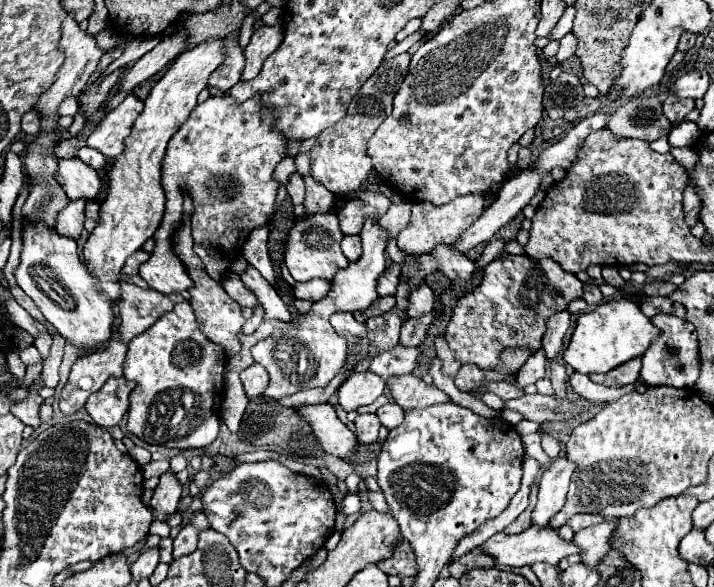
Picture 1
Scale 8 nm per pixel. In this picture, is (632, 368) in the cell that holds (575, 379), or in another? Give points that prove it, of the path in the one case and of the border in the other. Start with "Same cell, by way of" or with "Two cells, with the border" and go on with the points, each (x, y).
Two cells, with the border (589, 375), (590, 380), (596, 381), (598, 384), (603, 384), (605, 387), (612, 388), (621, 388), (629, 384), (633, 384), (640, 377)

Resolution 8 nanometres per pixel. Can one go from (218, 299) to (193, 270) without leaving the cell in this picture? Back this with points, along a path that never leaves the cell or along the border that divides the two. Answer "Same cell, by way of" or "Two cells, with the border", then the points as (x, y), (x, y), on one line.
Same cell, by way of (210, 283)

